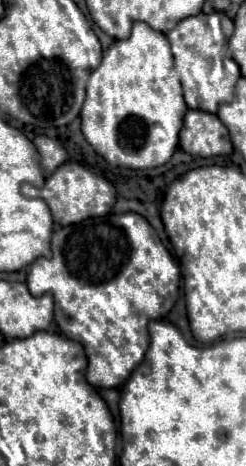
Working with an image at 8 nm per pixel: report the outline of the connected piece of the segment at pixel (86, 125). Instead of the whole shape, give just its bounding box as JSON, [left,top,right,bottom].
[81,21,187,169]

